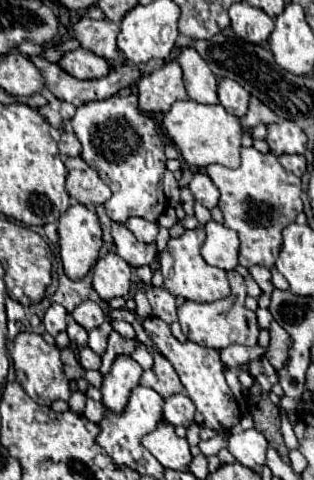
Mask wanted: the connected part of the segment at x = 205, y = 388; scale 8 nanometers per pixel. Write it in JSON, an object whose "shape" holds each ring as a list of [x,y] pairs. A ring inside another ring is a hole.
{"shape":[[[148,317],[144,319],[144,329],[148,333],[148,337],[154,341],[154,345],[158,347],[158,351],[172,363],[172,367],[176,369],[182,385],[186,387],[188,397],[194,401],[196,405],[196,421],[200,421],[200,425],[210,427],[214,431],[228,431],[232,427],[236,427],[240,423],[240,411],[238,405],[234,401],[234,395],[224,379],[224,363],[220,361],[220,355],[216,349],[210,347],[202,347],[198,343],[180,343],[172,333],[168,323],[164,323],[158,317]]]}

